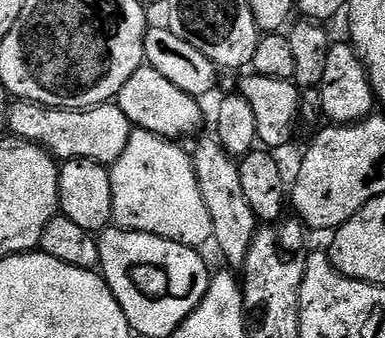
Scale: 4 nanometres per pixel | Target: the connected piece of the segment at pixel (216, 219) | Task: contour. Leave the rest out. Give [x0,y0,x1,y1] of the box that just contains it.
[191,136,261,271]

